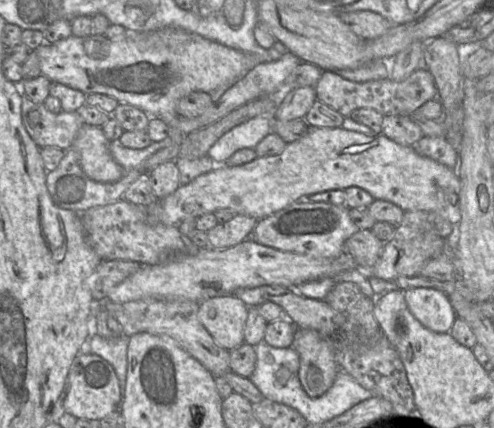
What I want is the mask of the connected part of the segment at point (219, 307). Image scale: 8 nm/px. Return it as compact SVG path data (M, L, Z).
M234 295L213 297L199 303L198 318L214 341L231 351L244 343L248 309Z

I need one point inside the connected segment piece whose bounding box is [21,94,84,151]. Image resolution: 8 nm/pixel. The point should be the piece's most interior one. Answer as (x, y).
(46, 128)

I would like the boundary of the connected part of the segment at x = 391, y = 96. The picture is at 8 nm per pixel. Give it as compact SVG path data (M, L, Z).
M424 66L419 67L411 75L402 81L391 78L355 82L343 78L332 70L325 70L316 82L316 98L344 117L360 108L374 109L383 116L386 115L411 115L414 114L428 100L437 98L437 87L431 72Z

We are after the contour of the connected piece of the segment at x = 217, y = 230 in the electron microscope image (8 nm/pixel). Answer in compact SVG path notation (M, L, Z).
M236 214L231 220L218 223L207 231L210 243L216 249L233 247L251 238L257 219L245 214Z

